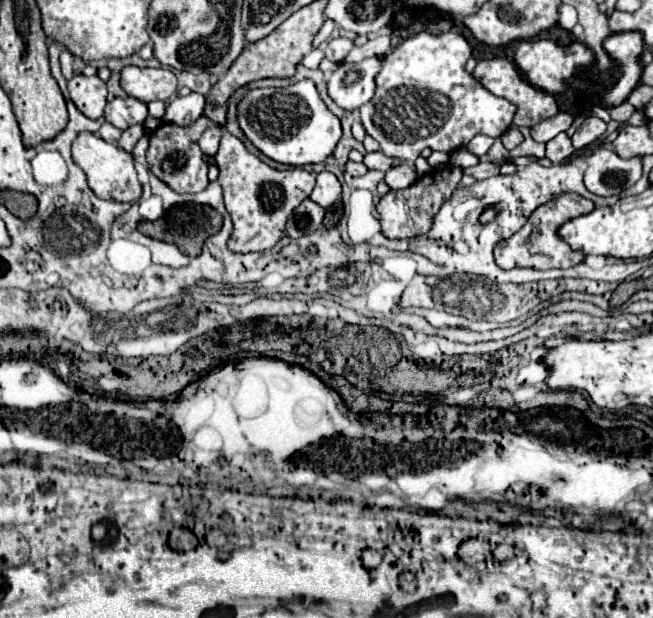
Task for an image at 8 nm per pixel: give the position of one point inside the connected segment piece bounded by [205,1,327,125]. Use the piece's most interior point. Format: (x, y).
(277, 56)

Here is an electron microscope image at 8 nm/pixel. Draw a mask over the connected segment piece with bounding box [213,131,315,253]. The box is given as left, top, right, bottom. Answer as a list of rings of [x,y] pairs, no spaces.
[[[227,131],[221,137],[219,151],[213,159],[219,167],[219,185],[223,187],[225,209],[233,219],[233,233],[227,239],[229,251],[251,253],[273,249],[285,235],[285,223],[293,209],[315,189],[315,175],[305,169],[271,169]]]

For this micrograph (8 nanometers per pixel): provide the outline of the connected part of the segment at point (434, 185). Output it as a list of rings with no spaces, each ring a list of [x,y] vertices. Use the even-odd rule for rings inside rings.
[[[447,163],[443,169],[431,171],[431,173],[423,175],[423,177],[419,177],[411,187],[403,189],[403,203],[407,203],[409,211],[397,215],[397,219],[401,219],[401,221],[399,221],[399,223],[393,221],[393,225],[389,223],[389,231],[387,231],[385,235],[391,237],[391,239],[397,239],[397,237],[407,237],[407,239],[409,239],[409,237],[427,233],[427,231],[431,229],[433,217],[437,215],[439,207],[441,207],[445,201],[449,201],[451,193],[457,189],[457,183],[461,181],[461,173],[463,173],[461,167],[455,167],[455,165]]]

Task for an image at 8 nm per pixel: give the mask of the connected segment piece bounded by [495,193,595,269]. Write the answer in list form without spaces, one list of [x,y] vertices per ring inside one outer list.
[[[557,195],[555,199],[551,199],[551,203],[543,203],[543,207],[537,207],[531,217],[527,219],[527,223],[509,239],[503,239],[495,245],[495,263],[501,269],[513,269],[513,267],[533,267],[533,269],[553,269],[553,267],[573,267],[579,265],[583,261],[583,253],[579,251],[571,251],[571,247],[567,247],[567,243],[563,243],[563,239],[557,235],[557,229],[579,215],[585,215],[589,211],[593,211],[593,201],[581,197],[581,195]]]

